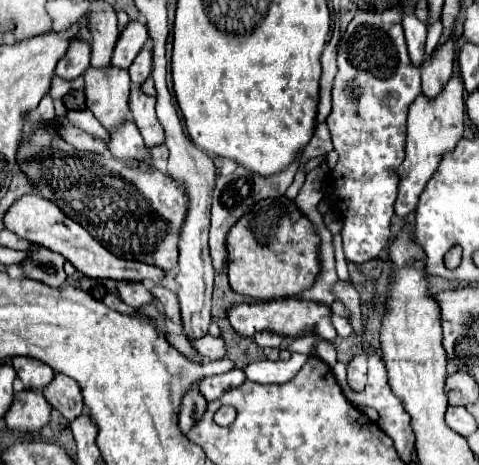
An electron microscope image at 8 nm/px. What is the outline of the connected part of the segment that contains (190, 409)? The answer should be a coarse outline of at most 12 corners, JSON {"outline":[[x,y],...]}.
{"outline":[[198,389],[184,395],[178,425],[184,435],[206,409]]}

